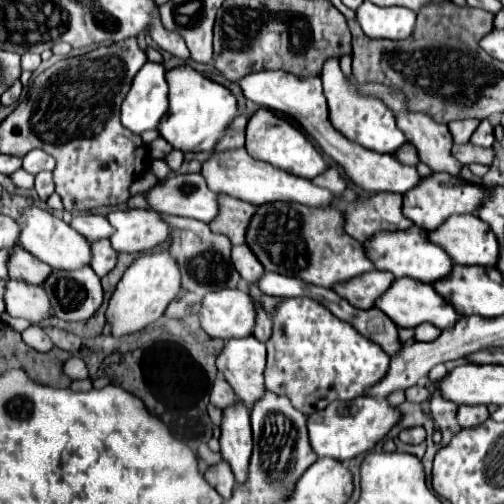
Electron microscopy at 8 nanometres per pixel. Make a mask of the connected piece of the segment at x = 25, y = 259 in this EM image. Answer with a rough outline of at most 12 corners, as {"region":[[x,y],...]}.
{"region":[[20,245],[8,261],[10,279],[44,285],[54,271]]}

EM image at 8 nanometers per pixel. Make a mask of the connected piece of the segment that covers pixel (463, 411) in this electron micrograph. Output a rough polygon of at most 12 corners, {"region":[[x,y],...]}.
{"region":[[460,405],[458,421],[464,429],[484,423],[486,405]]}

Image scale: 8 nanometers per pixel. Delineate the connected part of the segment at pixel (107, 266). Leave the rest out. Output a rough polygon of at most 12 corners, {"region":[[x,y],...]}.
{"region":[[108,239],[92,243],[90,267],[98,277],[116,267],[118,251]]}

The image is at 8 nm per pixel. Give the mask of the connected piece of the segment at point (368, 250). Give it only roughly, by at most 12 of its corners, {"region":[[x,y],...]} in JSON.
{"region":[[426,231],[376,233],[364,253],[378,271],[434,283],[454,261]]}

